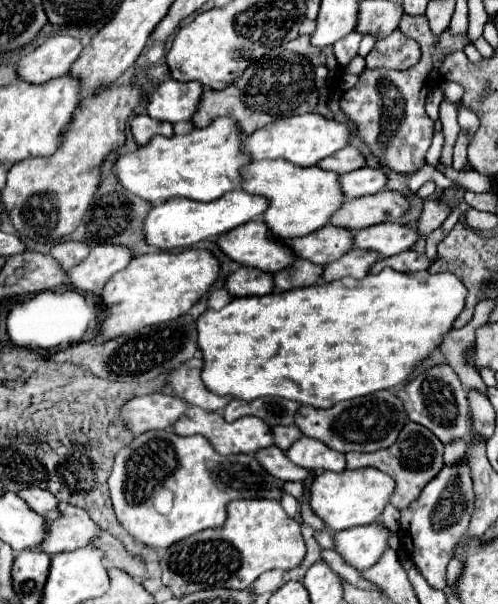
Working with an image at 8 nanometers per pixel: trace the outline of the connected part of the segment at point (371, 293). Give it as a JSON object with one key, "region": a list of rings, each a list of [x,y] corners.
{"region":[[[383,269],[377,275],[367,275],[365,279],[339,279],[331,281],[325,285],[311,285],[307,289],[291,289],[287,293],[275,291],[265,297],[237,297],[233,299],[227,307],[215,311],[207,309],[199,319],[197,319],[197,345],[203,351],[203,381],[209,391],[215,395],[229,395],[235,399],[243,401],[253,401],[257,397],[287,397],[291,401],[299,401],[303,405],[313,405],[317,409],[327,409],[339,401],[363,397],[367,393],[375,393],[381,389],[391,389],[395,385],[401,385],[403,381],[409,379],[409,375],[419,367],[425,359],[431,357],[431,353],[443,343],[443,337],[453,329],[455,319],[459,313],[465,309],[465,299],[467,299],[467,287],[455,277],[453,273],[429,273],[429,271],[419,271],[419,273],[401,273],[395,269]]]}

